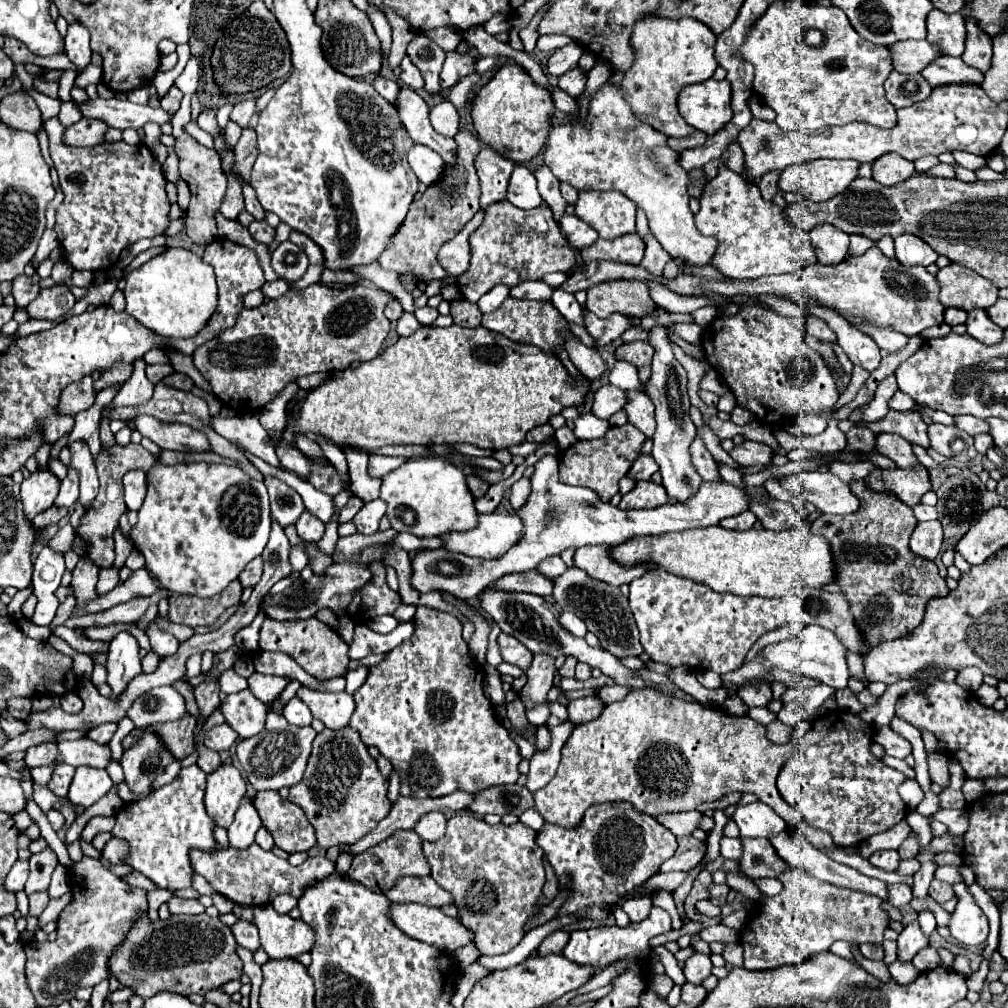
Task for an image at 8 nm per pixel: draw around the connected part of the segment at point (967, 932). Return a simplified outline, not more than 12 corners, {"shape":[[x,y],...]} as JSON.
{"shape":[[964,884],[960,900],[948,924],[962,946],[984,944],[988,918]]}

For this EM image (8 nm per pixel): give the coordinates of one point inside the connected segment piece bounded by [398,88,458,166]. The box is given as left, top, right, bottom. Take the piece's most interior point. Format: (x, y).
(413, 111)

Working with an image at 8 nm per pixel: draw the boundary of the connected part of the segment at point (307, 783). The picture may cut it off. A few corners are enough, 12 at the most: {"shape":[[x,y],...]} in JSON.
{"shape":[[350,726],[316,734],[290,800],[316,846],[388,816],[388,778]]}

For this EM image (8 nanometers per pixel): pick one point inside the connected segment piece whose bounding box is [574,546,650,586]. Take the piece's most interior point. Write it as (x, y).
(597, 561)

